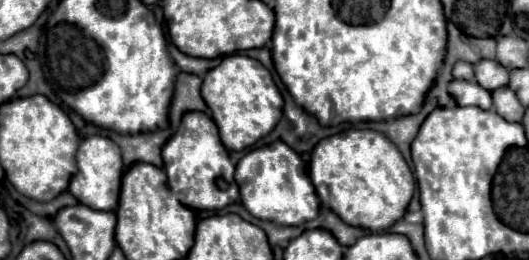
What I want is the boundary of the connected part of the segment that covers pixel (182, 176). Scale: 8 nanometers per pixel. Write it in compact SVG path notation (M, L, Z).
M207 113L183 115L175 137L171 137L163 147L163 163L171 191L189 209L219 211L239 199L239 187L233 179L235 165L229 161L229 153L219 139L217 125Z

